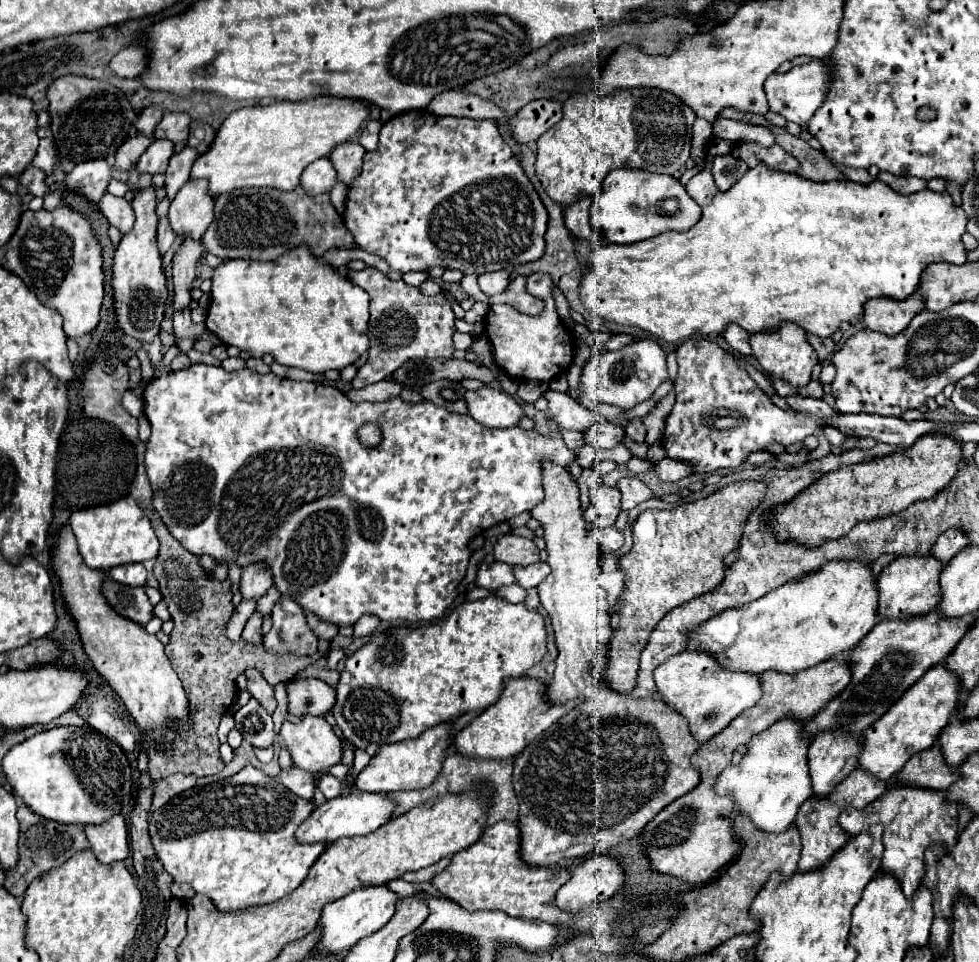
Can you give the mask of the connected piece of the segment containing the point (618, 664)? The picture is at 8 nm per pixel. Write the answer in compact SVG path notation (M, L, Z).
M735 482L715 494L679 506L675 510L655 510L657 534L649 542L635 542L633 548L619 558L619 570L625 576L621 594L625 618L609 640L609 660L603 672L605 684L617 694L629 694L637 680L639 654L647 644L657 622L675 606L681 606L719 586L725 574L725 556L733 552L743 534L743 522L763 500L765 484Z

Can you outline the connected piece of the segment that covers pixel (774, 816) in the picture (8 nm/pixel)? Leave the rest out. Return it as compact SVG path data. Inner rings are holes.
M785 718L783 722L769 726L769 730L753 736L741 764L729 766L717 776L715 790L717 794L731 798L733 804L737 804L737 812L745 814L757 830L781 834L793 824L801 802L811 794L807 748L809 742L803 736L803 724Z

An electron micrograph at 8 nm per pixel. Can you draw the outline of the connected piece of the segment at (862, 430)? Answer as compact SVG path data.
M841 414L839 418L831 420L831 424L847 434L871 436L877 442L885 442L899 450L907 450L923 434L939 430L939 426L931 420L905 422L903 418L897 416L877 416L877 414Z

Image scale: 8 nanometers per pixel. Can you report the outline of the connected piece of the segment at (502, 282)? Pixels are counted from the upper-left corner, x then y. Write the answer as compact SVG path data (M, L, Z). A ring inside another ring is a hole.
M497 270L493 274L481 274L479 276L479 286L485 294L493 296L493 294L501 294L507 286L509 286L509 274Z

